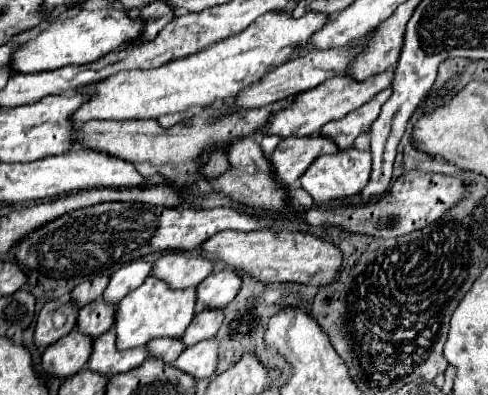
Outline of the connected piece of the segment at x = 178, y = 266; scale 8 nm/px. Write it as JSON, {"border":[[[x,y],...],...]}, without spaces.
{"border":[[[171,251],[171,253],[163,255],[153,265],[153,275],[159,277],[159,279],[163,279],[163,281],[167,281],[169,287],[173,287],[173,289],[185,289],[185,287],[199,285],[213,269],[215,269],[215,261],[211,261],[207,257],[201,257],[201,255],[195,255],[195,253],[185,255],[185,251]]]}

